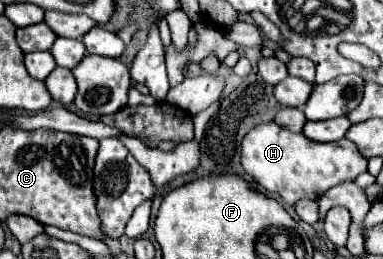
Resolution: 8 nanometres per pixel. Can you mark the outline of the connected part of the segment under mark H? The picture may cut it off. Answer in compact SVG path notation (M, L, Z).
M268 122L264 126L254 126L248 132L248 138L242 142L242 168L260 184L268 190L268 194L282 198L288 204L296 204L302 198L318 200L328 188L338 186L342 182L352 182L358 174L366 172L366 162L364 156L358 152L358 146L346 138L338 142L328 142L328 144L316 144L308 140L304 134L294 134L288 132L286 128L278 126L276 122Z

